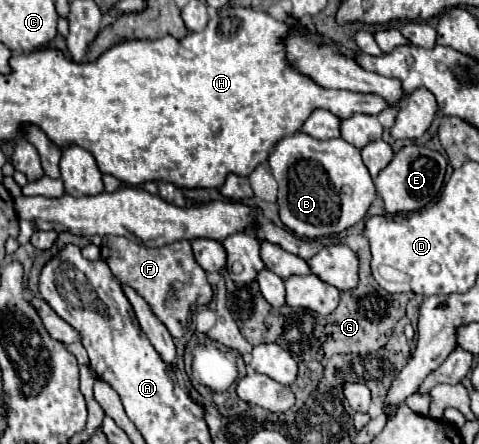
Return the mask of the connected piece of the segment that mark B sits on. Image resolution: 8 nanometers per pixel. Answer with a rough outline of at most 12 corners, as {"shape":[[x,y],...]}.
{"shape":[[297,131],[275,145],[279,217],[343,233],[377,197],[359,149]]}

